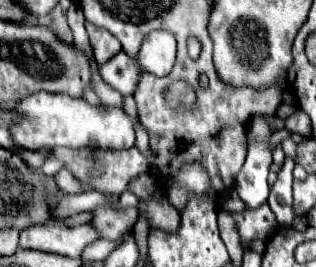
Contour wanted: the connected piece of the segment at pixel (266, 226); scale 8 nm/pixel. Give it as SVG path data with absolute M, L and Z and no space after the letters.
M268 204L256 208L256 210L250 210L250 212L230 213L230 215L238 226L240 244L244 250L250 248L252 240L266 242L280 228L278 220Z

